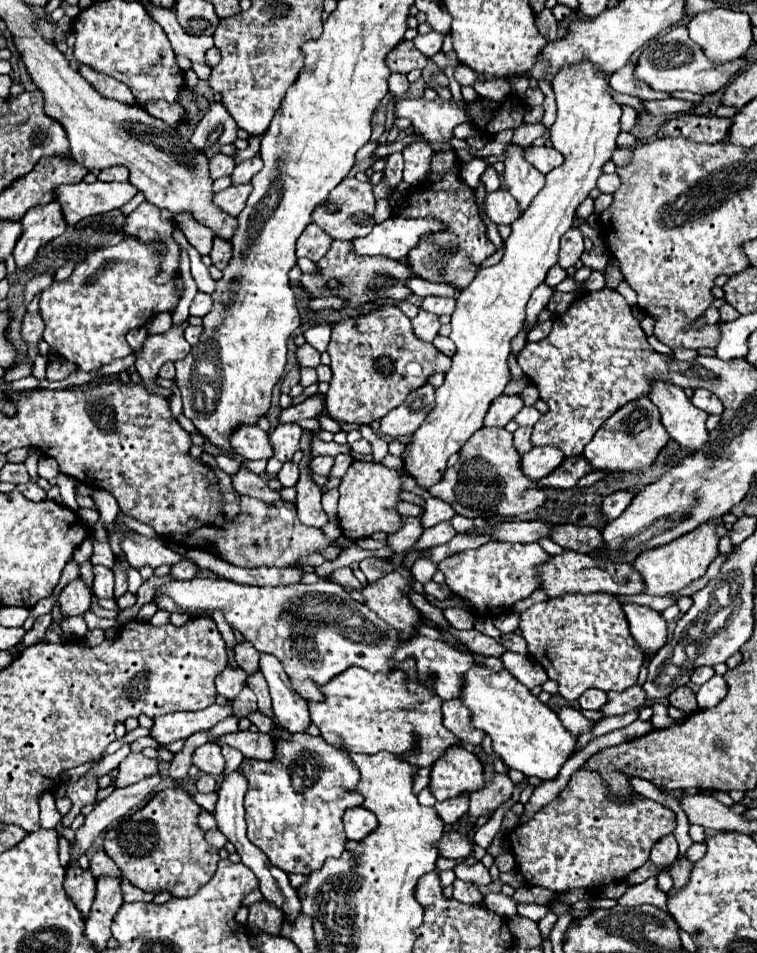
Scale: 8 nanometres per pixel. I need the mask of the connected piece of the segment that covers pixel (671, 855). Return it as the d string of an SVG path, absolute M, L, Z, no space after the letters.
M673 834L665 836L661 842L657 842L651 850L651 860L655 864L671 864L675 858L679 856L679 850L677 850L677 840Z

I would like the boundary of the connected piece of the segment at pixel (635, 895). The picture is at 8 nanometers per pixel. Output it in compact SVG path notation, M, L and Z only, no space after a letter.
M645 880L643 884L631 886L617 902L621 906L641 906L641 904L653 904L657 908L665 908L667 894L657 890L657 880Z

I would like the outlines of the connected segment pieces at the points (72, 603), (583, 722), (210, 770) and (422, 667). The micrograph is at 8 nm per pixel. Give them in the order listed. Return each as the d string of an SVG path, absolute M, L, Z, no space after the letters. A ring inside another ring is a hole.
M75 578L63 586L59 602L63 616L81 616L91 606L91 588L83 582L83 578Z
M563 708L561 712L563 712L563 714L559 714L561 722L563 722L563 724L565 724L565 728L569 728L575 736L581 736L581 734L589 732L589 730L593 728L593 724L595 724L595 722L587 720L587 718L585 718L579 710L573 710L573 708Z
M209 742L209 744L201 746L201 748L197 748L197 752L193 754L193 764L201 772L205 772L205 774L211 774L211 776L223 774L223 770L225 770L225 758L221 754L219 744Z
M193 578L193 580L177 580L171 584L165 584L157 588L157 592L167 592L167 596L173 596L173 600L185 608L185 610L197 610L197 612L207 612L211 614L213 610L221 610L225 614L225 620L239 628L239 632L255 644L257 652L273 654L279 658L279 662L285 668L285 674L291 680L293 690L307 702L323 702L325 696L321 694L319 688L327 684L331 678L337 674L345 672L351 666L359 666L369 672L383 672L389 674L397 670L397 662L403 662L407 658L415 660L415 672L417 678L423 686L429 686L429 682L435 688L435 694L441 700L453 700L459 698L461 686L463 686L463 676L473 668L475 660L457 648L451 648L449 644L441 640L433 640L421 634L407 636L403 638L395 628L385 624L375 612L371 612L365 604L355 602L347 590L343 590L339 584L333 584L329 580L319 580L317 584L291 584L291 586L281 586L281 588L259 588L259 586L245 586L245 584L235 584L231 580L209 580L209 578Z

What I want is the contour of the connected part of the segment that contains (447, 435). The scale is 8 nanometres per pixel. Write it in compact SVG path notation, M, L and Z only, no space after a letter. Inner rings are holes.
M583 60L579 64L565 64L553 76L551 86L557 102L551 144L565 156L565 162L545 176L545 186L539 190L525 216L511 224L513 232L505 240L507 250L501 262L491 268L481 268L475 280L457 296L449 334L457 346L457 352L451 358L453 364L445 382L437 388L435 408L411 436L411 444L407 444L401 456L409 474L421 488L429 488L441 480L447 468L447 458L459 452L473 432L483 426L491 402L503 394L503 388L511 378L507 364L511 352L509 344L511 338L521 332L525 304L533 290L543 284L549 268L557 264L561 234L573 228L575 208L597 186L603 164L611 160L611 152L617 148L615 140L621 132L621 106L609 94L609 74L597 70L593 62Z

